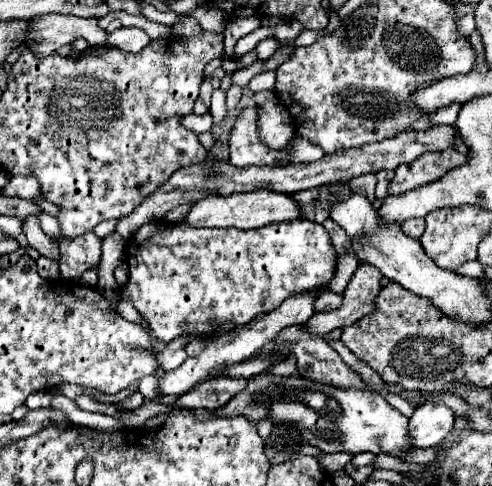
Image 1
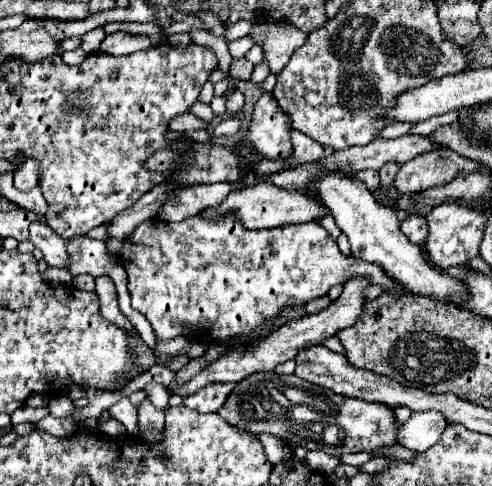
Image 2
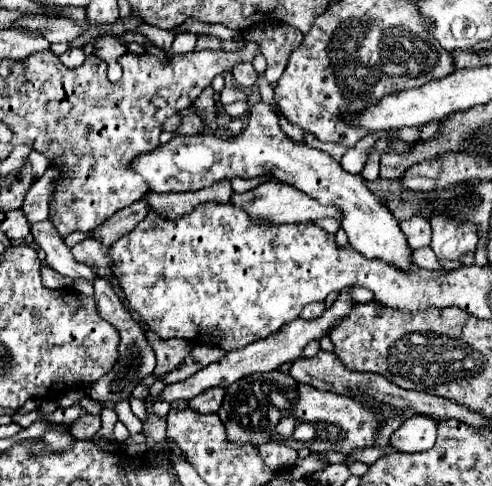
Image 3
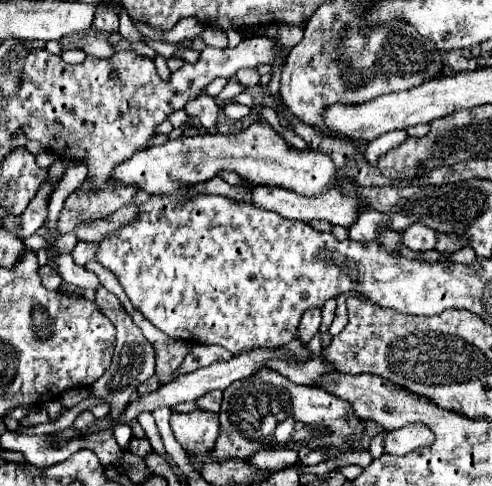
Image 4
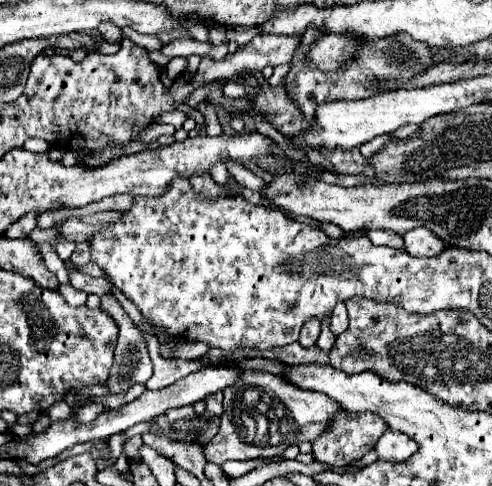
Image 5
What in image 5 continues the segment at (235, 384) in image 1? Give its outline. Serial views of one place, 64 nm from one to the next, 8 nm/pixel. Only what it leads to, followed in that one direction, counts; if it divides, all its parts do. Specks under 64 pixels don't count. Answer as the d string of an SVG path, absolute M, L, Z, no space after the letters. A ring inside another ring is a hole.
M214 392L206 398L206 410L214 416L222 416L222 392Z

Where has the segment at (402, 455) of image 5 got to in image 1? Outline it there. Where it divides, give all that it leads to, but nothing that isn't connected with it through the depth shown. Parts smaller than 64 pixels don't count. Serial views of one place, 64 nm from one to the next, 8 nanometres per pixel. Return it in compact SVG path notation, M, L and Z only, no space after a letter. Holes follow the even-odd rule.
M424 404L414 410L408 422L408 440L414 448L432 448L452 430L454 414L446 406Z

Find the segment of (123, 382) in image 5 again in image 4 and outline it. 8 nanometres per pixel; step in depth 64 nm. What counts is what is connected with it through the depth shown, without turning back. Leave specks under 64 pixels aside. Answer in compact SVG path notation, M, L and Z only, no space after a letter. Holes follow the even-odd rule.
M100 286L96 292L96 304L98 304L100 312L106 314L110 318L110 322L116 326L116 348L114 348L110 368L104 372L104 376L96 384L92 384L92 390L94 390L94 396L108 400L112 406L110 410L114 410L116 416L120 416L120 412L130 402L130 394L154 374L154 350L152 350L152 344L142 336L142 330L126 314L120 300L112 292L108 292L104 286Z

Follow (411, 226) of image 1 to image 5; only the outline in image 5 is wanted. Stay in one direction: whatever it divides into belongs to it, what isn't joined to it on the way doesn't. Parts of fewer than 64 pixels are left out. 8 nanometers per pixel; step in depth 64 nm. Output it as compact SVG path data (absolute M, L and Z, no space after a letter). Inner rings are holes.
M414 228L404 234L404 250L410 256L438 256L444 250L444 242L428 228Z

